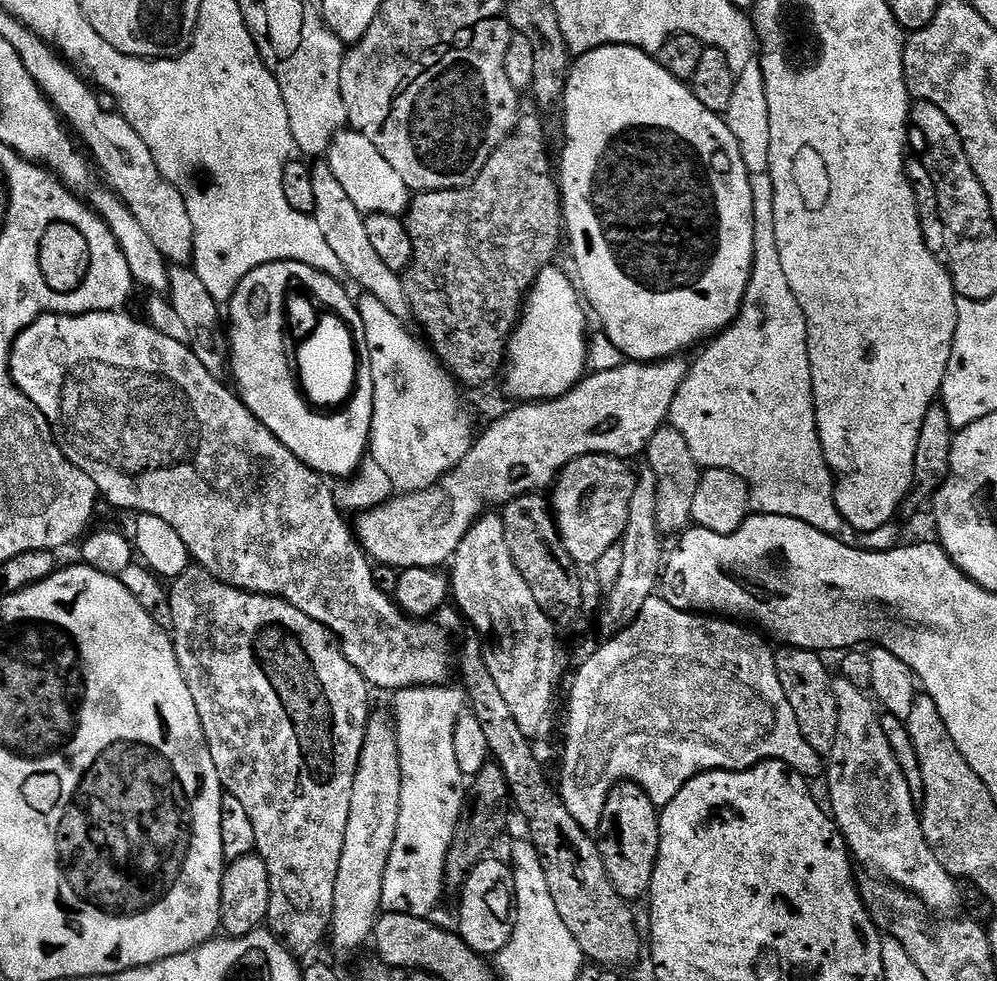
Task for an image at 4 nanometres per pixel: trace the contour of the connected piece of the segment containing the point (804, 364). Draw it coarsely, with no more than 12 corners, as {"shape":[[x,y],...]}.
{"shape":[[749,175],[736,321],[691,361],[671,427],[762,516],[840,536],[808,327]]}

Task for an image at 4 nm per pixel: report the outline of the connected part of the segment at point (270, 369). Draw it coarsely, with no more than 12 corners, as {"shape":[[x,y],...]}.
{"shape":[[302,262],[250,270],[232,295],[240,400],[325,478],[356,475],[374,374],[337,419],[309,414],[284,342],[288,287],[339,293]]}

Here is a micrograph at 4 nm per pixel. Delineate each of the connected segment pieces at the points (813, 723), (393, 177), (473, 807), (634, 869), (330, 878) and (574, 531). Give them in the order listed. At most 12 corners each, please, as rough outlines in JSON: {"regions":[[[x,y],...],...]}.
{"regions":[[[776,652],[798,730],[831,754],[840,711],[821,653]],[[338,133],[326,162],[360,212],[403,217],[410,190],[378,146]],[[489,762],[448,855],[446,888],[463,893],[472,869],[508,824],[508,779]],[[615,784],[600,853],[620,897],[652,887],[660,812],[646,790]],[[189,566],[170,635],[267,927],[332,926],[370,685],[281,596]],[[583,456],[550,503],[577,565],[621,543],[637,473]]]}

